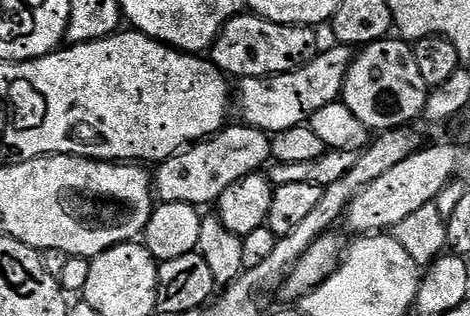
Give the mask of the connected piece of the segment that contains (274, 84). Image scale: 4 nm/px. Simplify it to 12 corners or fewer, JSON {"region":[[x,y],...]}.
{"region":[[355,52],[238,79],[241,122],[279,135],[339,102]]}

